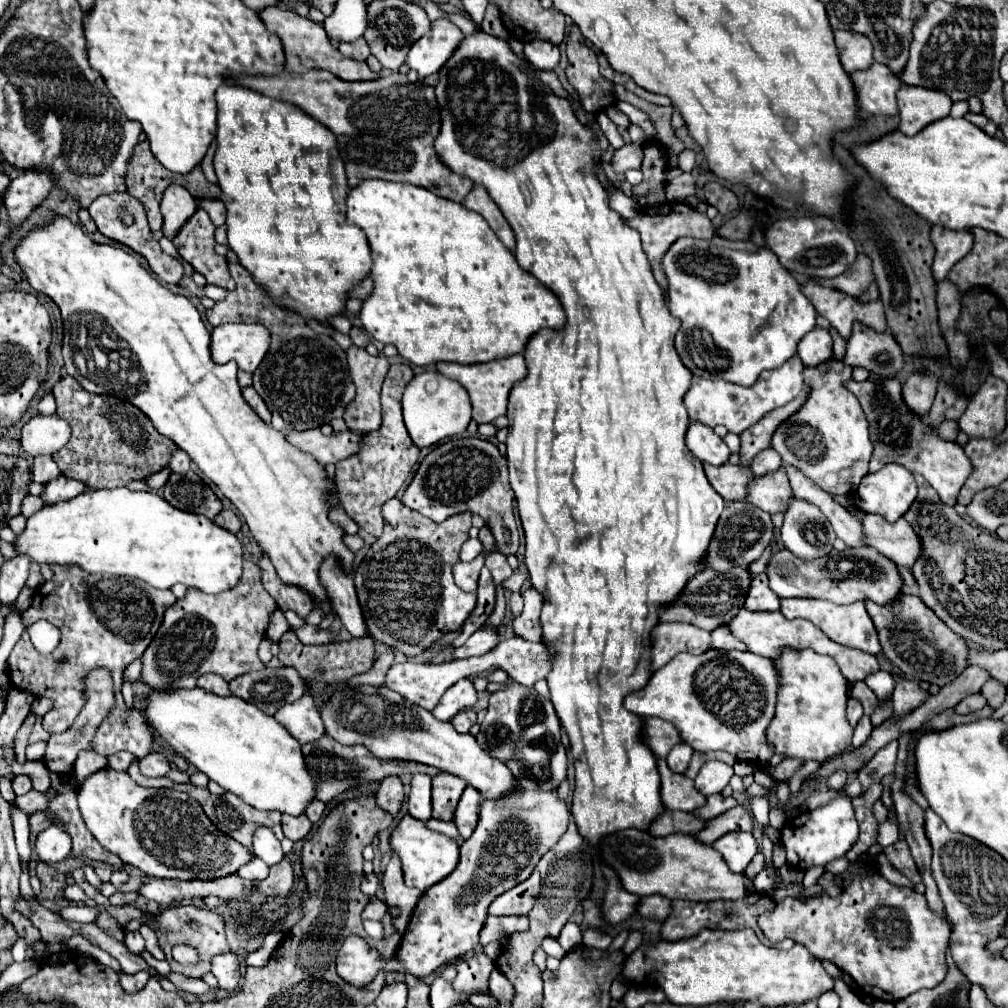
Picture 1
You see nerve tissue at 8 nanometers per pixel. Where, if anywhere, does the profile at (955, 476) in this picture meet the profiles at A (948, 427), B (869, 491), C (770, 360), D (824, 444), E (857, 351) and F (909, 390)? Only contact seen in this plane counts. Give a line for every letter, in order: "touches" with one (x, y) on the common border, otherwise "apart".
A: touches (942, 438)
B: touches (894, 463)
C: apart
D: touches (866, 419)
E: touches (884, 378)
F: touches (908, 406)

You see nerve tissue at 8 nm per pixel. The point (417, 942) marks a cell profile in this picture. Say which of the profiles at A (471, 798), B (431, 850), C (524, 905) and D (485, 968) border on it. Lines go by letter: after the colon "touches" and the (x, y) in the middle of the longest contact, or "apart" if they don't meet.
A: touches (476, 822)
B: touches (450, 872)
C: touches (508, 890)
D: touches (463, 954)

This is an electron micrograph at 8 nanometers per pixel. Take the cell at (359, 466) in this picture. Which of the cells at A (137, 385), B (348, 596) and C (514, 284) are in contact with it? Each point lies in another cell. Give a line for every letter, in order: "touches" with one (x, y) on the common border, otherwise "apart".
A: touches (337, 490)
B: apart
C: touches (408, 362)

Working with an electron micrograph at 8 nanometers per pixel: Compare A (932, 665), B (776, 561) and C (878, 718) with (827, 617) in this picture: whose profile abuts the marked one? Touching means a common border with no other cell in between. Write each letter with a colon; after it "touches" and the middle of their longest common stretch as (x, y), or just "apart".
A: touches (874, 626)
B: touches (823, 599)
C: apart

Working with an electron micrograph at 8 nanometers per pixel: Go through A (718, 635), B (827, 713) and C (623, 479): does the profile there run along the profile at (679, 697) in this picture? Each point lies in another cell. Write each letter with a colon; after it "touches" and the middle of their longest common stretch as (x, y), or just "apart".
A: touches (729, 649)
B: touches (775, 708)
C: touches (631, 693)

